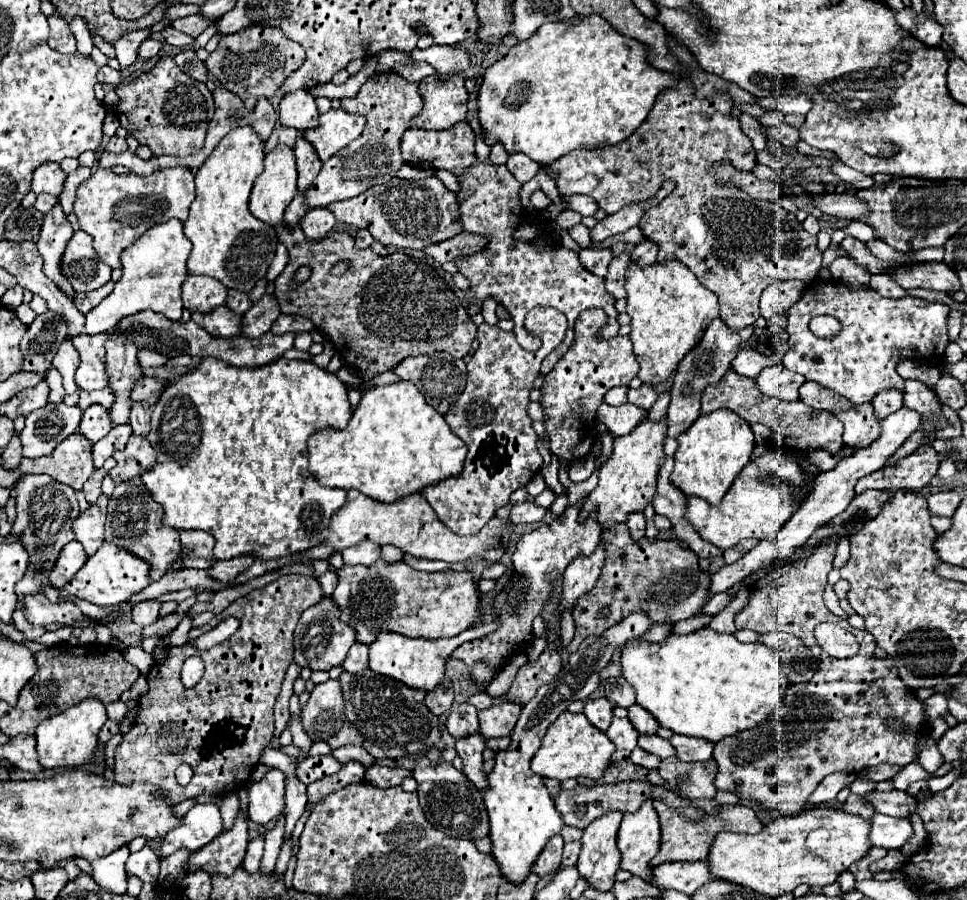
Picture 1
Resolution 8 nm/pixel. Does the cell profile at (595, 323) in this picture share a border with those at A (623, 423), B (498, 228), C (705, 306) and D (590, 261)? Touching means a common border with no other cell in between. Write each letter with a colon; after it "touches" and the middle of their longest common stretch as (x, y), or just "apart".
A: touches (596, 411)
B: touches (573, 333)
C: touches (634, 355)
D: apart

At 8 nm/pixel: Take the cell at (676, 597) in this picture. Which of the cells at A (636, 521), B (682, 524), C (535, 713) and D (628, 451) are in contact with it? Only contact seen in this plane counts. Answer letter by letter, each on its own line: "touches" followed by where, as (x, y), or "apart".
A: touches (630, 535)
B: touches (693, 552)
C: touches (614, 624)
D: touches (613, 526)

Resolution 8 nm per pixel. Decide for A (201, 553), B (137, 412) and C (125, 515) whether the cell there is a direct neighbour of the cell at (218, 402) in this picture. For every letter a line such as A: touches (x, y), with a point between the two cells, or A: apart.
A: touches (206, 532)
B: touches (149, 422)
C: touches (158, 504)

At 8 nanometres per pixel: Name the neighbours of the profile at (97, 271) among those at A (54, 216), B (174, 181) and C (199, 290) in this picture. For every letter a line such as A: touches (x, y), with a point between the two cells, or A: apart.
A: touches (61, 265)
B: touches (95, 250)
C: apart

